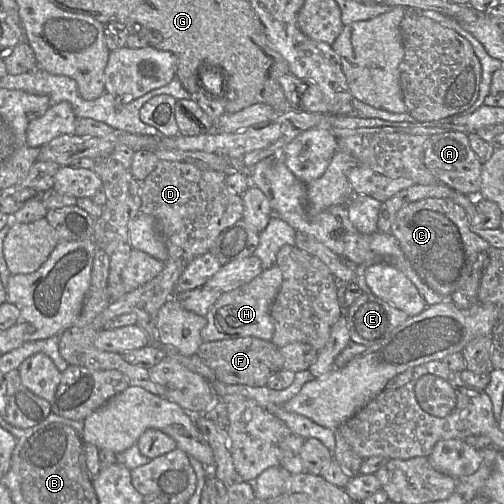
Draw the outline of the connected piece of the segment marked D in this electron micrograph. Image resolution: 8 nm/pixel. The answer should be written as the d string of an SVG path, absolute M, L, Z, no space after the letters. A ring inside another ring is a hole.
M159 160L156 168L140 182L140 211L153 216L161 224L168 259L184 259L186 263L190 263L196 257L208 252L223 230L242 219L242 197L227 189L225 178L226 174L223 172L203 170L190 162Z

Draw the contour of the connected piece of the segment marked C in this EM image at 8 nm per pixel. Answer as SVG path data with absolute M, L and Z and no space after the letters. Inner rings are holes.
M442 198L410 202L397 212L390 234L397 239L412 267L430 288L461 309L478 302L480 278L491 246L471 229L463 207L452 199Z

